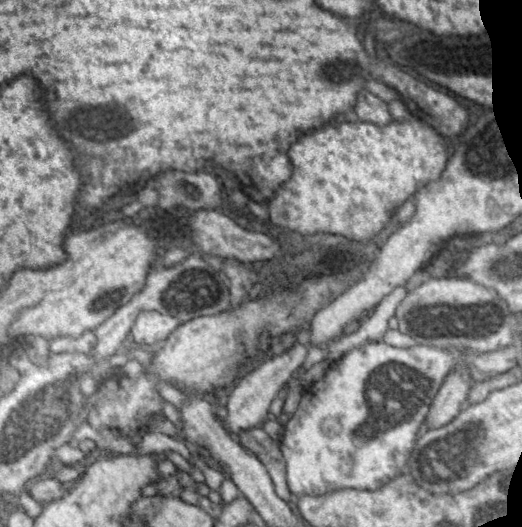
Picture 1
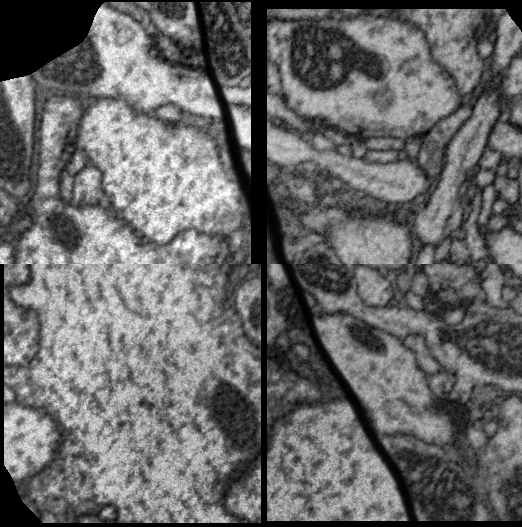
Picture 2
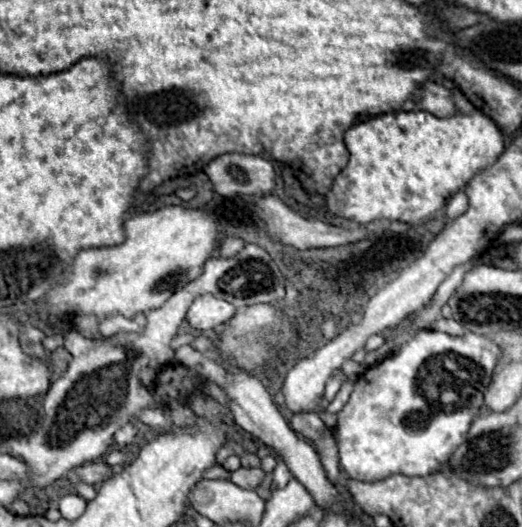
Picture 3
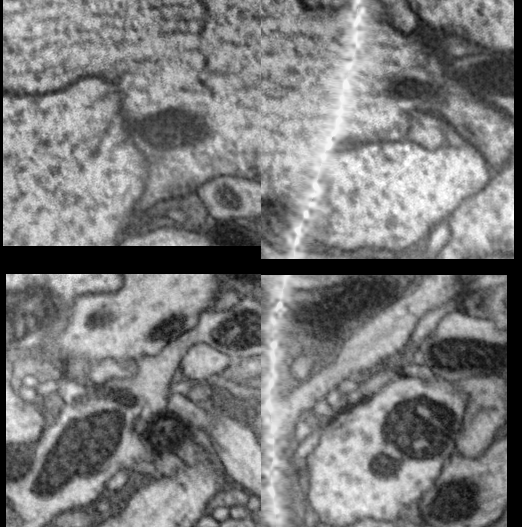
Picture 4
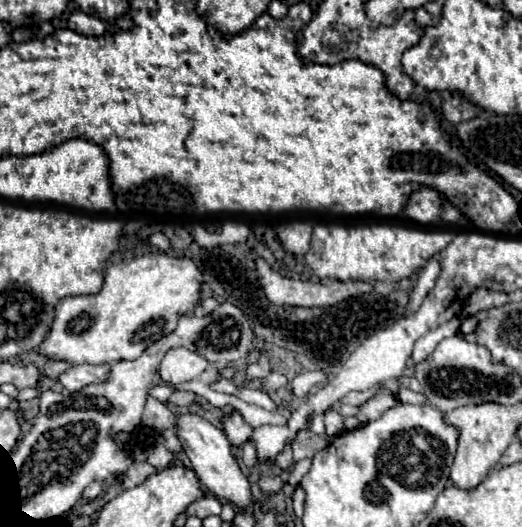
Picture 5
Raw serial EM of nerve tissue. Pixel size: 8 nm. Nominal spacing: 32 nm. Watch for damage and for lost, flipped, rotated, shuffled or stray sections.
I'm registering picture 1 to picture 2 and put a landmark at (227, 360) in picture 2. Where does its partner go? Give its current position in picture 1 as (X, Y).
(157, 142)

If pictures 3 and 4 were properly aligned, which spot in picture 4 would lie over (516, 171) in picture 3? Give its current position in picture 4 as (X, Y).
(501, 202)

